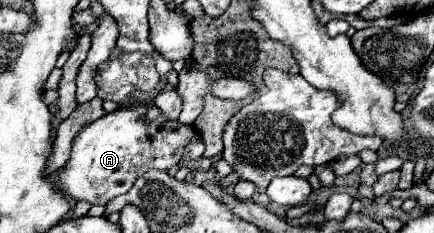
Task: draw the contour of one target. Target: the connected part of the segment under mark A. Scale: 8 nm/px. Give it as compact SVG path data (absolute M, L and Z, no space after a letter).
M156 106L118 108L76 134L72 154L64 168L58 170L54 184L70 202L86 200L88 204L106 204L114 196L126 194L144 172L152 168L168 170L172 164L178 164L192 136L192 126L164 120Z

